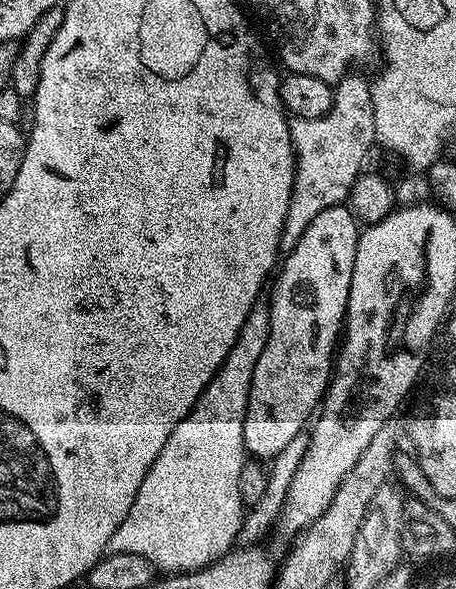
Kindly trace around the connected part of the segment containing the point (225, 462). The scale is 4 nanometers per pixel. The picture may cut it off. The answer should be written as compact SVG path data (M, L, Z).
M259 301L248 313L236 345L232 345L228 357L220 365L204 393L200 393L188 417L184 417L184 421L180 421L180 425L172 429L172 437L164 441L164 449L160 449L156 461L152 461L136 493L136 501L132 501L132 507L128 509L128 517L124 517L120 529L112 533L109 554L136 553L162 573L200 571L211 563L217 563L223 555L230 554L238 542L240 525L244 518L240 497L240 469L246 455L244 417L248 393L252 385L254 366L256 361L260 361L260 353L264 353L264 345L268 341L269 328L269 302Z

